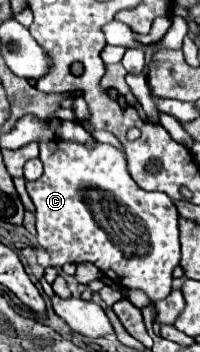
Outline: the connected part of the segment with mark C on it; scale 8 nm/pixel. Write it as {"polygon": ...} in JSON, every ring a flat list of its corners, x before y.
{"polygon":[[61,138,39,142,39,160,45,172,39,180,27,182,27,194,35,204,37,242,51,256,51,266,65,262,95,264,107,278,121,282,125,288,143,290,153,302,163,300,171,292,173,268,179,266,179,224,177,208,163,192,141,190,127,172,127,162,121,150,111,144,79,144]]}

